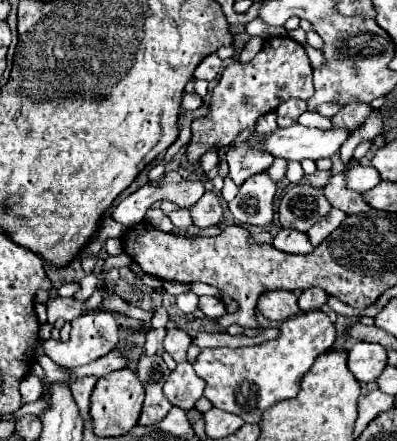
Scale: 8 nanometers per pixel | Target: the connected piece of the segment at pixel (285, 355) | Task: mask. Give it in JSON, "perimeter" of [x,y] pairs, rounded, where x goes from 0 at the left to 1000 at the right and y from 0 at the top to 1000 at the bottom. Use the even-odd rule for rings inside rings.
{"perimeter":[[[778,705],[718,728],[708,760],[688,773],[612,791],[511,791],[486,819],[486,837],[516,864],[511,896],[537,923],[602,941],[617,959],[652,959],[668,927],[753,891],[763,850],[809,800],[834,791],[844,769],[849,751],[834,723],[814,705]]]}

